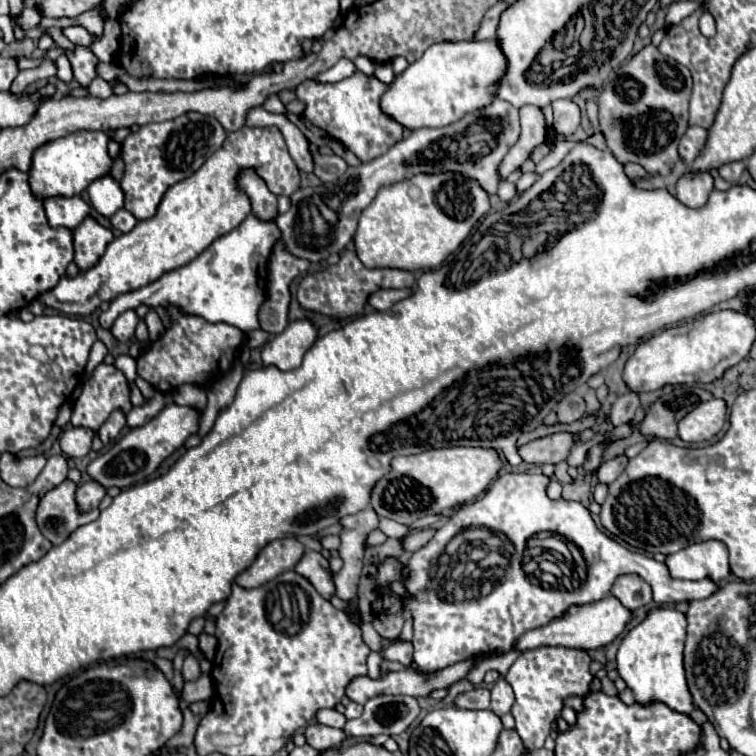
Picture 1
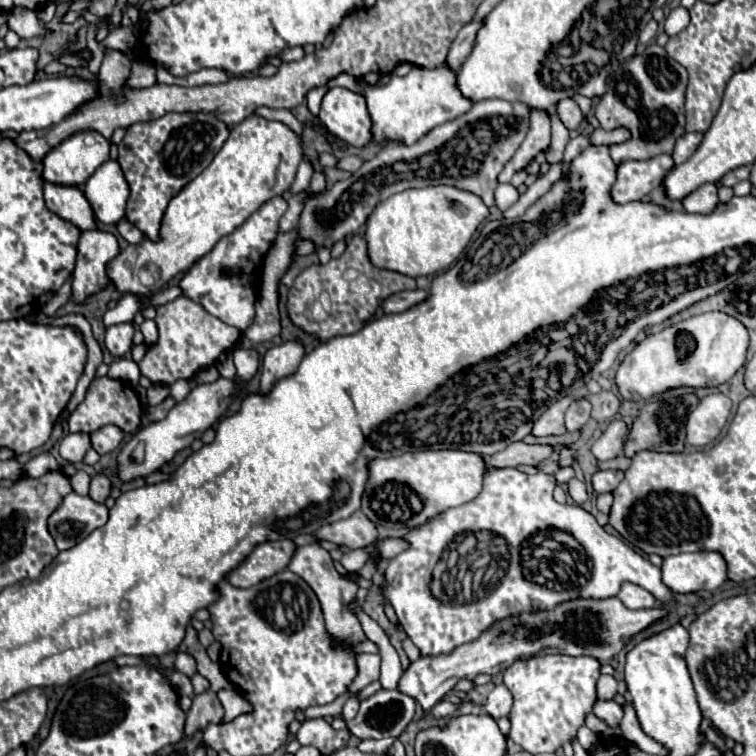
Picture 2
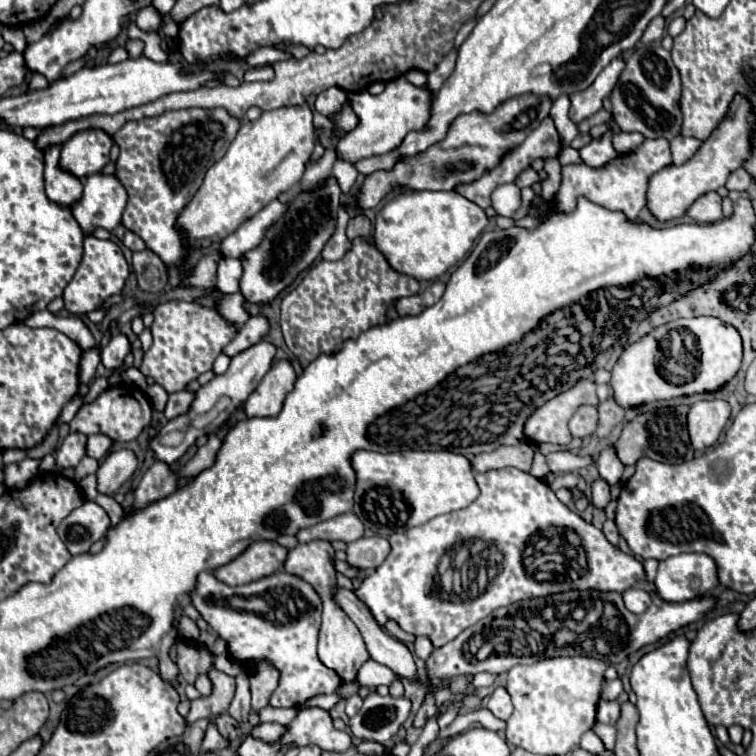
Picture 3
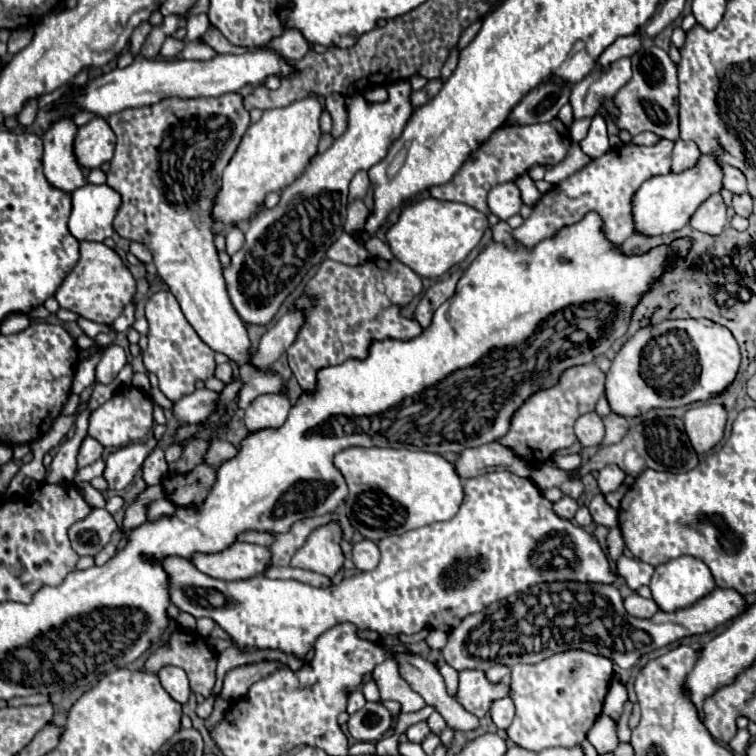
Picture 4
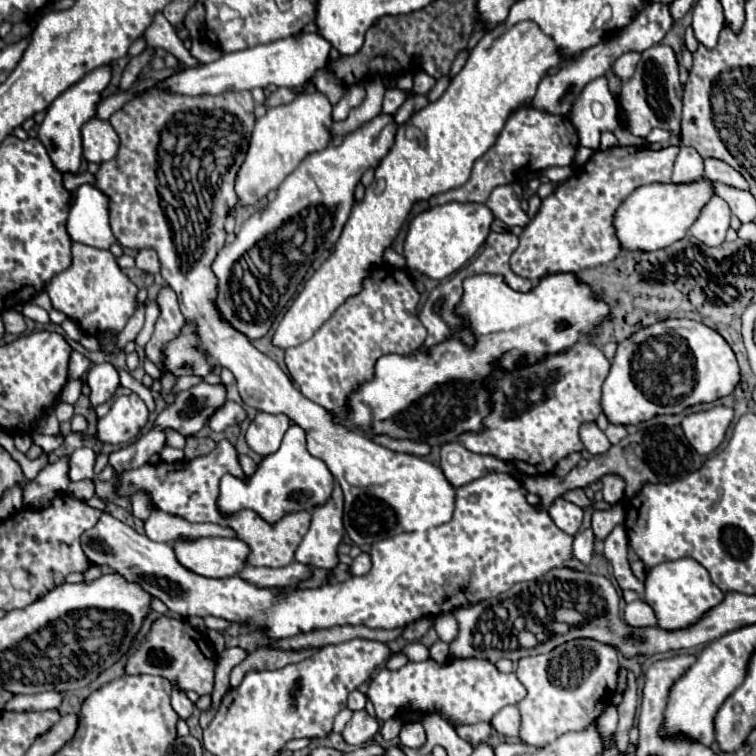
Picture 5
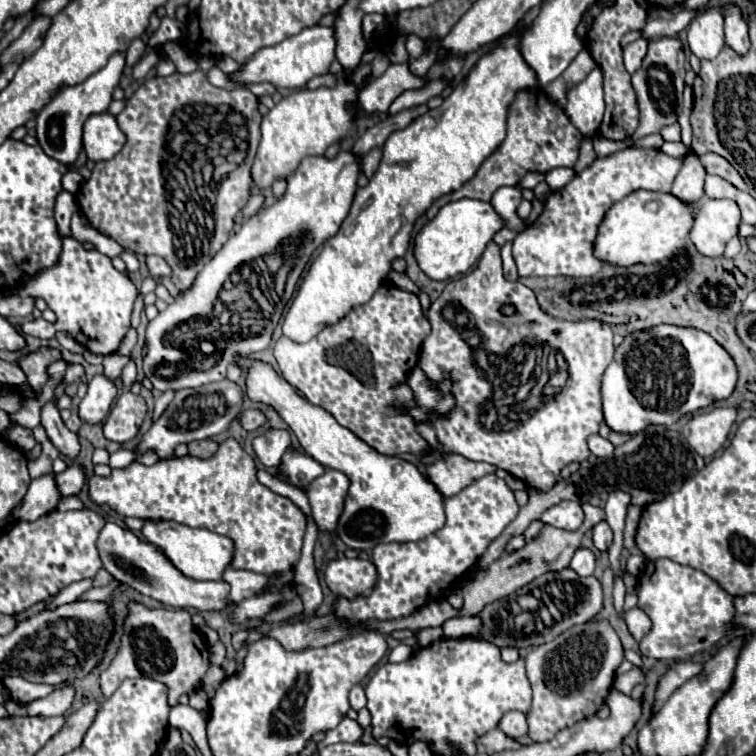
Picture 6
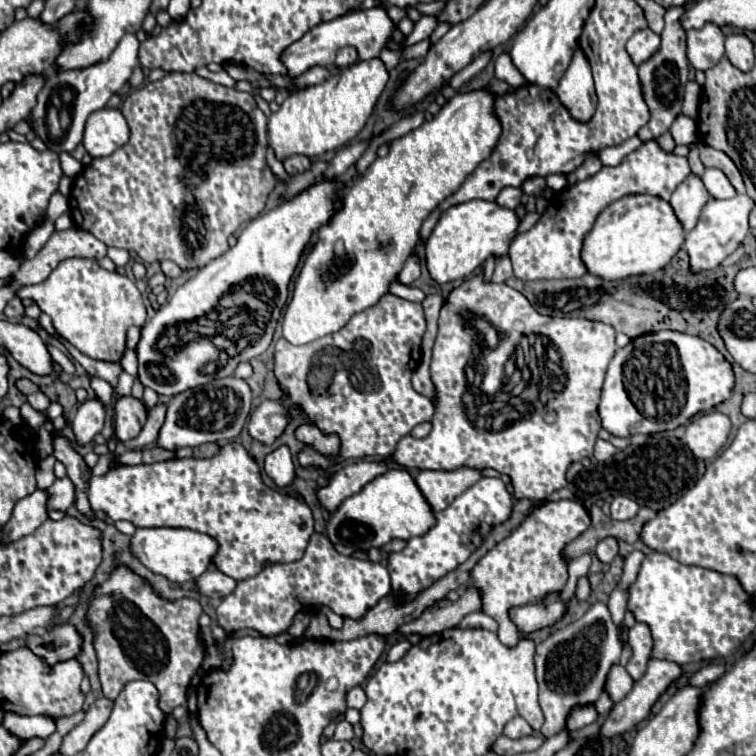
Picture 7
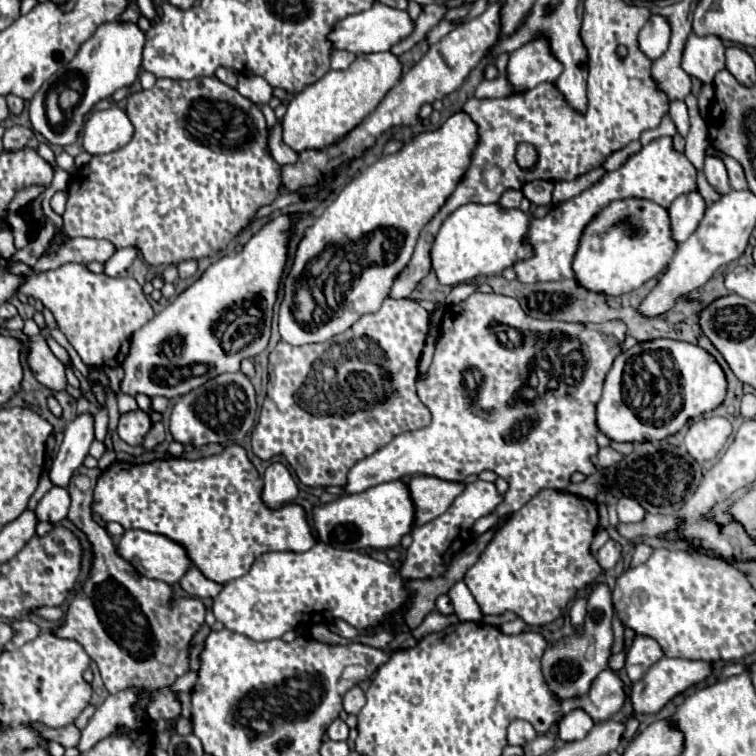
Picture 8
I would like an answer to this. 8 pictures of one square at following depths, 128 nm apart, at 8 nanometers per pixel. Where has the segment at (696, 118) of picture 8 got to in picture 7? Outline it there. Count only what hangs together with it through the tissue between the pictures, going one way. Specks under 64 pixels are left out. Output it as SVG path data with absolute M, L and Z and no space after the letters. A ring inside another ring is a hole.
M696 80L687 82L684 88L684 100L682 103L682 113L696 120L696 112L698 112L698 102L700 102L700 86Z

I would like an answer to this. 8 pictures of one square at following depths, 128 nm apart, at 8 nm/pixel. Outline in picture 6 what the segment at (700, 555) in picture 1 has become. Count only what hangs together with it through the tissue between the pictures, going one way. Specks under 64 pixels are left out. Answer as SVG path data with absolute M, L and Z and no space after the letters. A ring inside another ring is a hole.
M668 558L650 560L646 564L644 574L640 576L640 592L638 592L638 606L650 616L652 630L640 640L640 652L648 658L656 660L684 660L696 652L710 650L720 638L732 634L732 618L734 618L734 598L724 592L710 576L704 572L676 564Z

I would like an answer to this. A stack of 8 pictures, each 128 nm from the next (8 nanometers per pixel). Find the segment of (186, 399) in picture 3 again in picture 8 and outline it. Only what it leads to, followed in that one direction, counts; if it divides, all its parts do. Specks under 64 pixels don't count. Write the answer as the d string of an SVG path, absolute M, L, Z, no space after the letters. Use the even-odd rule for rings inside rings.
M386 298L382 308L374 314L364 314L358 322L354 322L346 332L334 336L328 342L322 344L306 344L306 346L292 346L288 342L278 342L274 352L270 354L270 364L268 364L268 396L262 404L260 410L260 418L258 424L252 430L252 450L258 458L262 460L270 460L276 454L284 454L290 462L290 466L296 470L298 478L302 484L306 486L344 486L346 484L346 472L362 458L374 454L376 450L380 450L382 446L386 446L394 436L408 432L408 430L418 430L430 424L430 412L428 408L420 402L420 398L416 396L416 376L418 376L418 360L424 348L424 340L428 334L428 312L416 304L414 300L392 300Z

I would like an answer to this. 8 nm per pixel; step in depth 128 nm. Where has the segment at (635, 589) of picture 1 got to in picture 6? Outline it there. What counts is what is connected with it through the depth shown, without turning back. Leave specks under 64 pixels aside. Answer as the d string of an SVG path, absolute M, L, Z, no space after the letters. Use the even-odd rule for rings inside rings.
M634 606L634 608L628 610L628 612L624 612L624 620L626 620L626 626L628 626L630 634L632 634L638 642L640 642L640 640L650 632L650 628L652 628L650 618L648 618L646 612L640 610L638 606Z

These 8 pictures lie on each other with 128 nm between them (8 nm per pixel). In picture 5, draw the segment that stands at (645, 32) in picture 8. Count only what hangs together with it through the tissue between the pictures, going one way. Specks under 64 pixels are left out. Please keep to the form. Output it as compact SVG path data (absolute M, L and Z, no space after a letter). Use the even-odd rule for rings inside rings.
M628 52L628 54L620 56L620 58L614 62L612 70L614 70L614 74L620 78L620 82L622 82L622 84L624 84L626 80L630 80L630 78L632 78L632 74L634 74L634 70L636 70L636 64L638 64L638 60L640 60L640 54L638 54L638 52Z

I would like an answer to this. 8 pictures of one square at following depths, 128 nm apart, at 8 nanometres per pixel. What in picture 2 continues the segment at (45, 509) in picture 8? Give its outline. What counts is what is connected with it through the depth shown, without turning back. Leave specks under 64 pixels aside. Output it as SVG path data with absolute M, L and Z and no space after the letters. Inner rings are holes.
M106 424L104 428L96 430L90 434L92 436L92 446L98 454L108 454L112 450L118 448L118 444L122 442L124 432L120 432L120 428L116 428L114 424Z

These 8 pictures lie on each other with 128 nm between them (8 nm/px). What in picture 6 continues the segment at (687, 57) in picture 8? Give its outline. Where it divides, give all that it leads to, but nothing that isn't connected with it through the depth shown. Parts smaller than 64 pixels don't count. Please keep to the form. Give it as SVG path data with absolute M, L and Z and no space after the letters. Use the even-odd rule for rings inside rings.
M712 6L688 26L688 46L700 60L712 60L724 46L724 16L722 10Z

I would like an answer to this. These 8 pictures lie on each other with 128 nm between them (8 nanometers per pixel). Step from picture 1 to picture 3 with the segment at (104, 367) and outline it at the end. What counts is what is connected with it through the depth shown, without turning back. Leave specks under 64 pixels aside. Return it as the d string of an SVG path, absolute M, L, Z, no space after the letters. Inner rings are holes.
M116 384L104 390L94 402L80 406L78 414L70 422L70 432L82 432L86 436L106 434L116 442L130 442L150 424L150 418L152 418L152 406L146 394L132 384L124 384L124 386Z

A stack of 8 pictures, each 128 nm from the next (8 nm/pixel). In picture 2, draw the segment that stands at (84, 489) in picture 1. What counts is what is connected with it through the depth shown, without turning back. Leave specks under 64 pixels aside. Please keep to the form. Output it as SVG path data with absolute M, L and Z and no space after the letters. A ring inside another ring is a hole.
M104 474L94 476L92 482L90 482L90 492L88 492L88 496L90 496L94 502L102 504L102 502L108 498L108 494L110 494L110 480L108 480L108 476L104 476Z

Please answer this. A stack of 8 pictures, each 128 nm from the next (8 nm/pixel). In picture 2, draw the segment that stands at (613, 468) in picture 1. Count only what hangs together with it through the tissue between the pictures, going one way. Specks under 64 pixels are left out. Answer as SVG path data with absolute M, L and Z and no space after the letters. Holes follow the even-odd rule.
M598 470L592 476L592 486L598 494L600 492L612 492L620 484L622 478L624 478L624 472L620 472L620 470Z

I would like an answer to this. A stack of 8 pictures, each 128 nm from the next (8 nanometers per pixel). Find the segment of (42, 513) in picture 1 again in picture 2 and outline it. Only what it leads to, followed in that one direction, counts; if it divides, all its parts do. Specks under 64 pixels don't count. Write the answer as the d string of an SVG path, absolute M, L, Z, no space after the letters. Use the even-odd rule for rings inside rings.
M70 492L60 502L60 508L48 518L48 530L58 550L68 550L86 538L92 530L104 526L108 520L108 508L96 504L88 496Z

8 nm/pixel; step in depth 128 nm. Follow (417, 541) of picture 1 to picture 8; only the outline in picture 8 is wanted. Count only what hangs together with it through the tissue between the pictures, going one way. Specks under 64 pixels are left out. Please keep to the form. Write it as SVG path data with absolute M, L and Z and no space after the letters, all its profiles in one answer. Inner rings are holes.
M316 538L316 544L302 554L296 552L268 552L256 558L250 572L242 578L236 578L224 584L222 592L214 598L212 612L218 622L222 622L228 630L244 634L252 640L274 640L282 638L284 632L294 630L302 622L310 624L328 624L336 618L346 620L356 630L380 626L384 616L398 610L406 600L404 580L400 578L398 570L390 564L378 562L366 554L358 554L354 550L338 550L324 544Z

